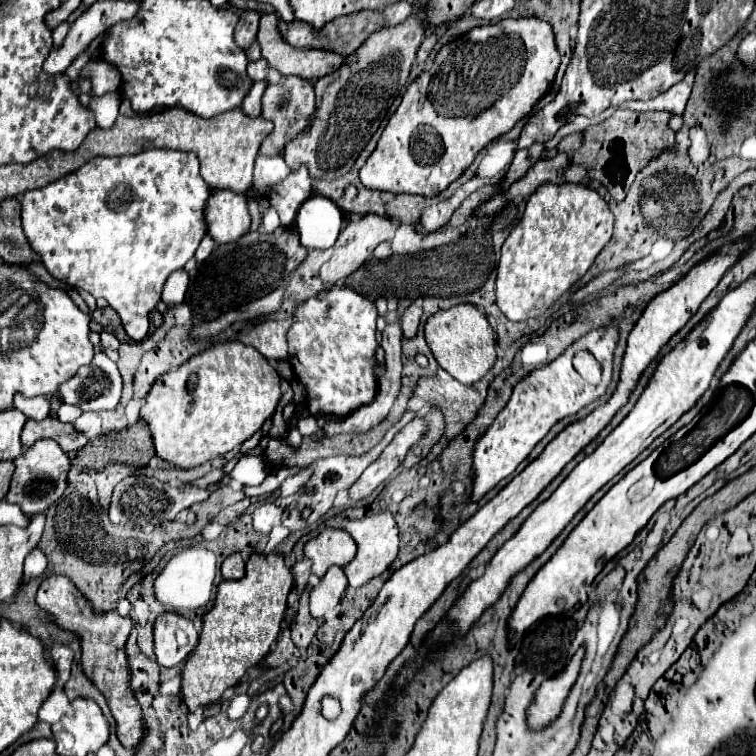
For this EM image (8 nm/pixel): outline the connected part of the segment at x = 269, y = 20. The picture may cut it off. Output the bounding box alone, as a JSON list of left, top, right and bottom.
[257,13,343,79]

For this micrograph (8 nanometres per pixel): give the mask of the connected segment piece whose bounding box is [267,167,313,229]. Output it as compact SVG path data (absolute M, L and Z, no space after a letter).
M301 167L297 173L289 173L279 185L269 189L269 201L277 209L283 229L295 223L299 207L311 197L311 193L311 177L305 167Z

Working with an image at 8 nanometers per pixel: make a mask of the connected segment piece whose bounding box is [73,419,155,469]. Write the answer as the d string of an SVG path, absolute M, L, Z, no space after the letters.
M139 419L123 435L107 435L89 439L89 443L79 449L75 465L83 469L101 469L109 461L127 461L135 467L143 467L153 457L153 437L149 425Z

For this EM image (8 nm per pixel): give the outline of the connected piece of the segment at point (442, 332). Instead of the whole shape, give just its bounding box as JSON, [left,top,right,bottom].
[425,305,497,385]

